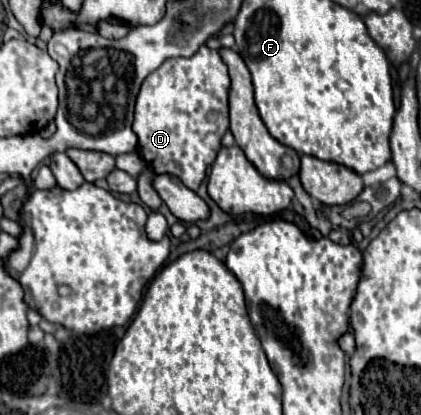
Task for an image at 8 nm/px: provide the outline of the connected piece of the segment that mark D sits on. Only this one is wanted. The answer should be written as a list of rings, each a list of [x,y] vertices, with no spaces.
[[[200,46],[190,58],[168,58],[158,70],[146,76],[140,86],[134,110],[134,132],[138,134],[138,150],[154,172],[178,176],[190,190],[198,190],[206,176],[206,168],[216,160],[220,140],[228,130],[228,88],[230,76],[226,64],[216,50]]]

